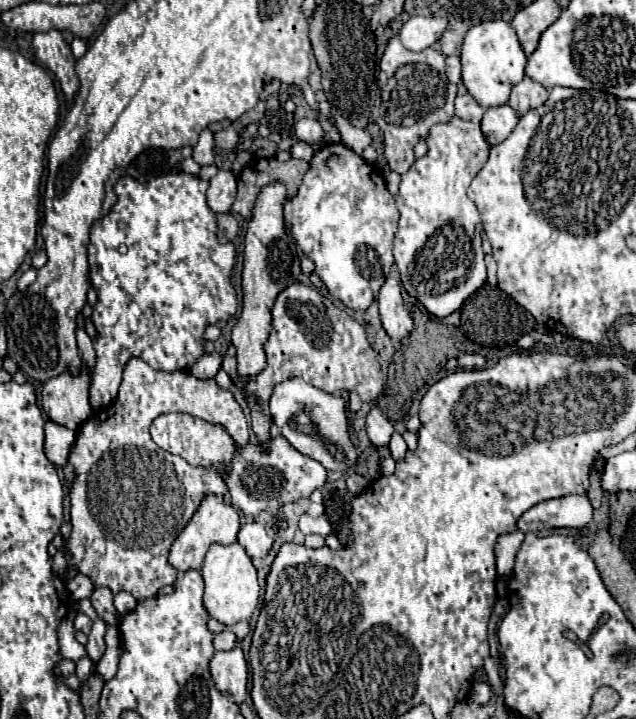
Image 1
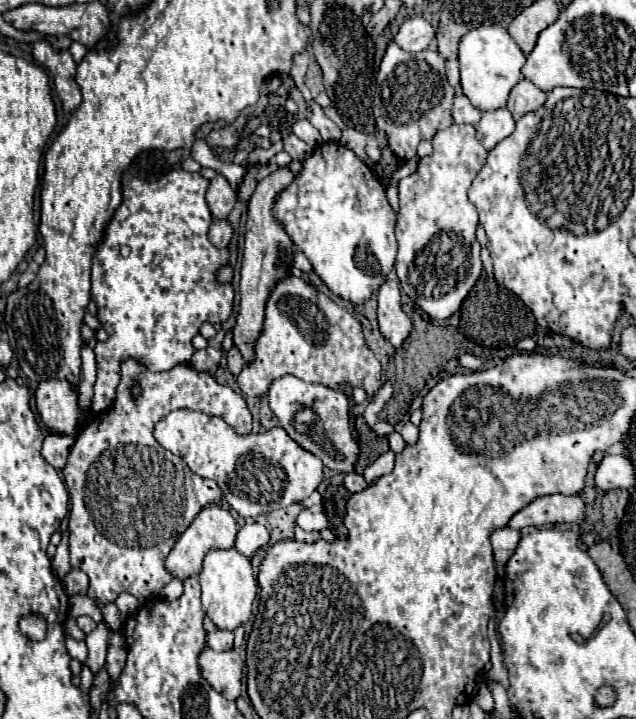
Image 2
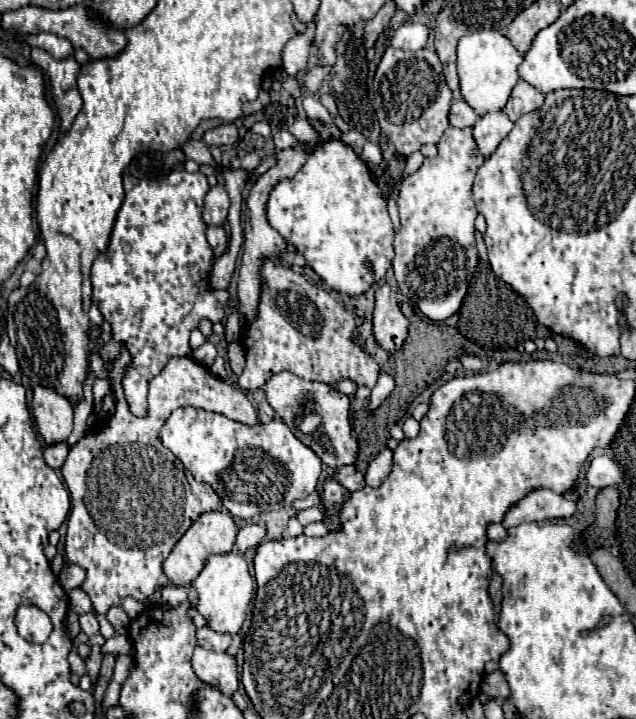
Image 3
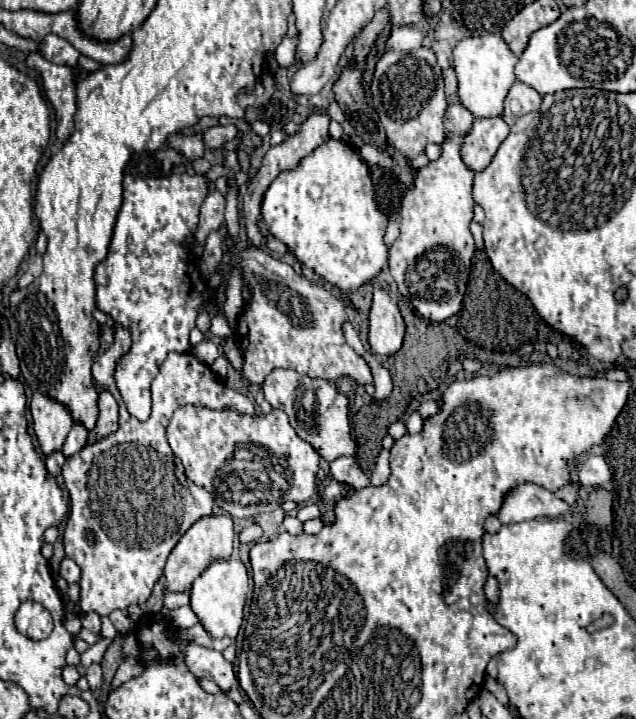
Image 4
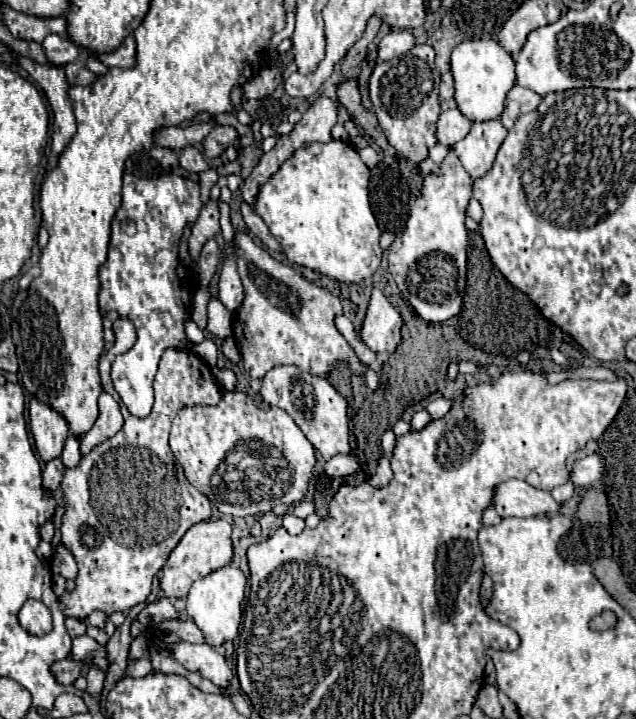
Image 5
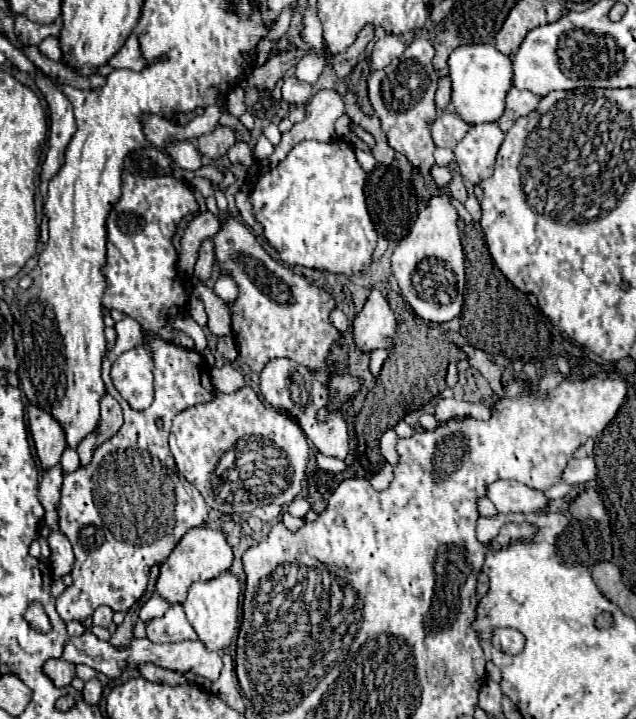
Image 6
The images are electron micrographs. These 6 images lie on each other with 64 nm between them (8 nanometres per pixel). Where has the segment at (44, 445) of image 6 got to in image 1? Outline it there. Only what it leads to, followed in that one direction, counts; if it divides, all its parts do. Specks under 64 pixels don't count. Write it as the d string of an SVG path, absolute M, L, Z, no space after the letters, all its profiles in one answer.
M82 366L78 374L62 372L44 384L42 410L52 416L52 420L60 420L60 424L68 424L68 428L78 430L92 412L88 402L88 386L90 372L86 366Z

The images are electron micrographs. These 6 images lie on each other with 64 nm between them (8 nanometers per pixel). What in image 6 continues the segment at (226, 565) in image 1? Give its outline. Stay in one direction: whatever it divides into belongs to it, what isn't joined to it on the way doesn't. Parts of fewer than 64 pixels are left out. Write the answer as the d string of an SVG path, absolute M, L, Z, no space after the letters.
M230 570L222 572L220 576L206 580L206 582L196 582L192 584L192 588L188 590L188 598L184 602L184 610L186 610L186 618L188 622L194 626L200 642L204 642L204 646L208 650L222 650L230 644L232 636L238 630L238 618L240 618L240 578L236 574L232 574Z

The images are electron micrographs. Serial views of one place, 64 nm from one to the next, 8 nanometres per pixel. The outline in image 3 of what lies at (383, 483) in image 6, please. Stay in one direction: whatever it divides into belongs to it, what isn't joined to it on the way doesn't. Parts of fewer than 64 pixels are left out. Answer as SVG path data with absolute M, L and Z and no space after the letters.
M382 450L370 464L366 470L366 484L376 488L382 484L382 480L392 472L392 450Z

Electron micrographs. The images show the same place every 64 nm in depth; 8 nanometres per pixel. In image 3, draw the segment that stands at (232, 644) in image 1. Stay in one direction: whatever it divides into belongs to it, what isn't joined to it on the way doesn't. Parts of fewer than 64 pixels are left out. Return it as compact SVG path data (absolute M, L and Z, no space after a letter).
M198 628L198 644L202 648L208 648L208 650L214 650L214 652L226 652L228 646L232 644L232 636L230 634L220 634L220 632L214 632L210 628Z

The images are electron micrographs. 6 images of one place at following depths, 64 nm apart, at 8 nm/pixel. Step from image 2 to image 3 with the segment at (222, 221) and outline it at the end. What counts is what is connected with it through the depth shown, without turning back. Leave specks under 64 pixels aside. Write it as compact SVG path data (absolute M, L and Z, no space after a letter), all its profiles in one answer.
M208 226L206 238L208 238L208 244L212 246L212 250L216 252L216 256L220 256L228 250L228 234L226 234L224 226Z

